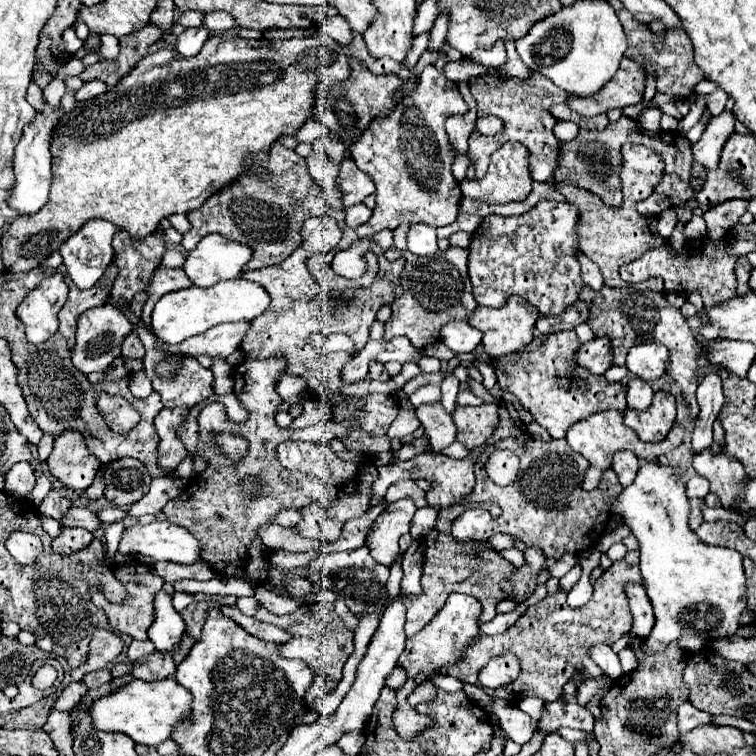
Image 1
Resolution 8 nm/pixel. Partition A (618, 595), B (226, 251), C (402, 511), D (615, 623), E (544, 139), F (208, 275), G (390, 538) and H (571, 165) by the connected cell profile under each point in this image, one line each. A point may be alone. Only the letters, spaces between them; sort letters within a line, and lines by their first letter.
A D
B F
C G
E
H

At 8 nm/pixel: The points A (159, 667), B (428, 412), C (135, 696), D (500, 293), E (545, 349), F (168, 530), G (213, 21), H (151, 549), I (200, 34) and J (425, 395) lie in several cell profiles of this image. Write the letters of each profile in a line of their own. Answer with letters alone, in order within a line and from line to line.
A
B
C
D
E
F H
G
I
J

